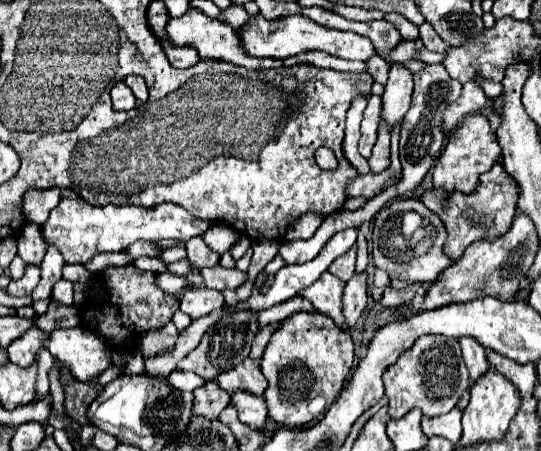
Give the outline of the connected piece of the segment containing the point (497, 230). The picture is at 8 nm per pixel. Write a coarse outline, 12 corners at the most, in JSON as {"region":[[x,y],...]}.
{"region":[[495,164],[469,196],[429,188],[455,262],[497,240],[517,212],[517,184]]}

